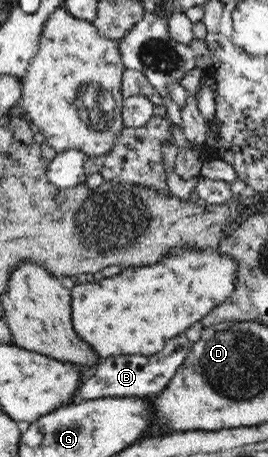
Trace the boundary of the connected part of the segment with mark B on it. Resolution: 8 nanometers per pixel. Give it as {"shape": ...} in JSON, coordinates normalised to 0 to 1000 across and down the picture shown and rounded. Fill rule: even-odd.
{"shape":[[[690,729],[646,737],[619,751],[616,764],[541,781],[534,777],[444,777],[444,781],[407,781],[347,829],[321,834],[295,847],[284,867],[284,884],[317,875],[354,875],[373,871],[526,871],[549,873],[593,860],[631,840],[683,801],[690,788],[713,770],[716,755],[701,746]]]}

